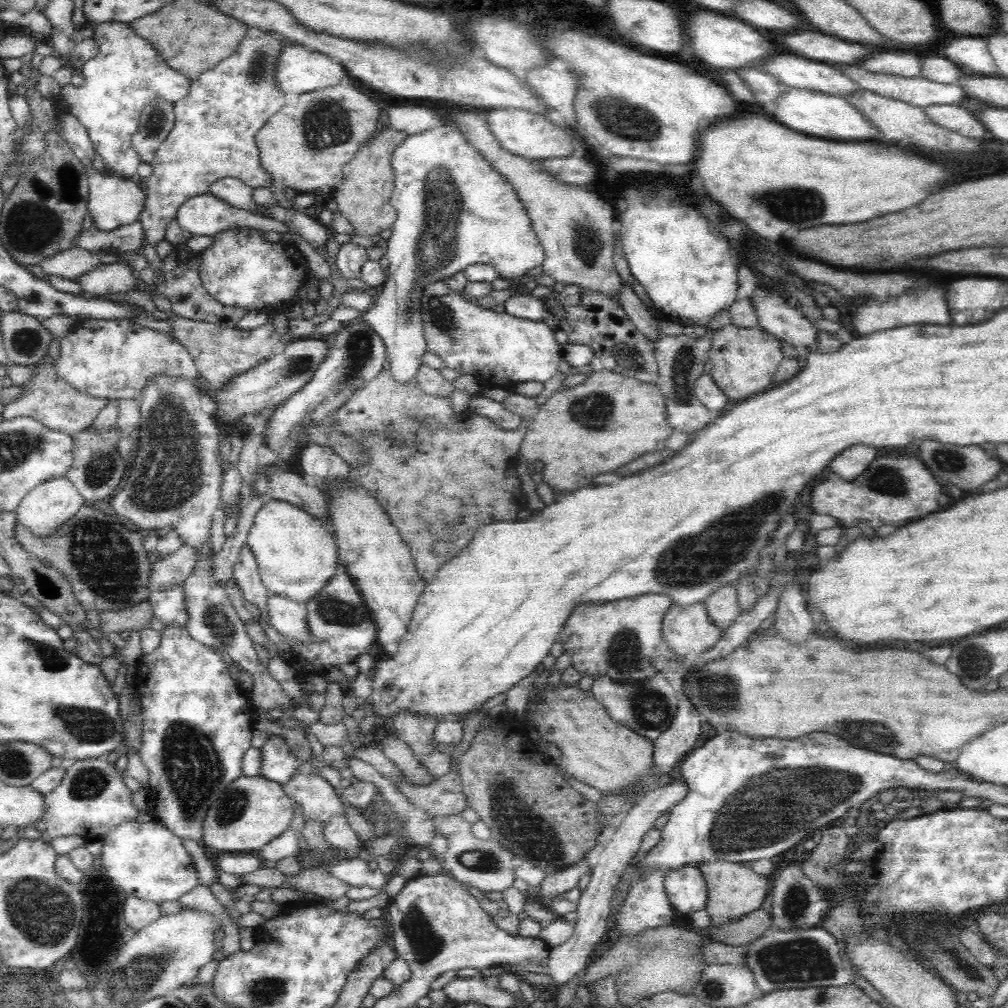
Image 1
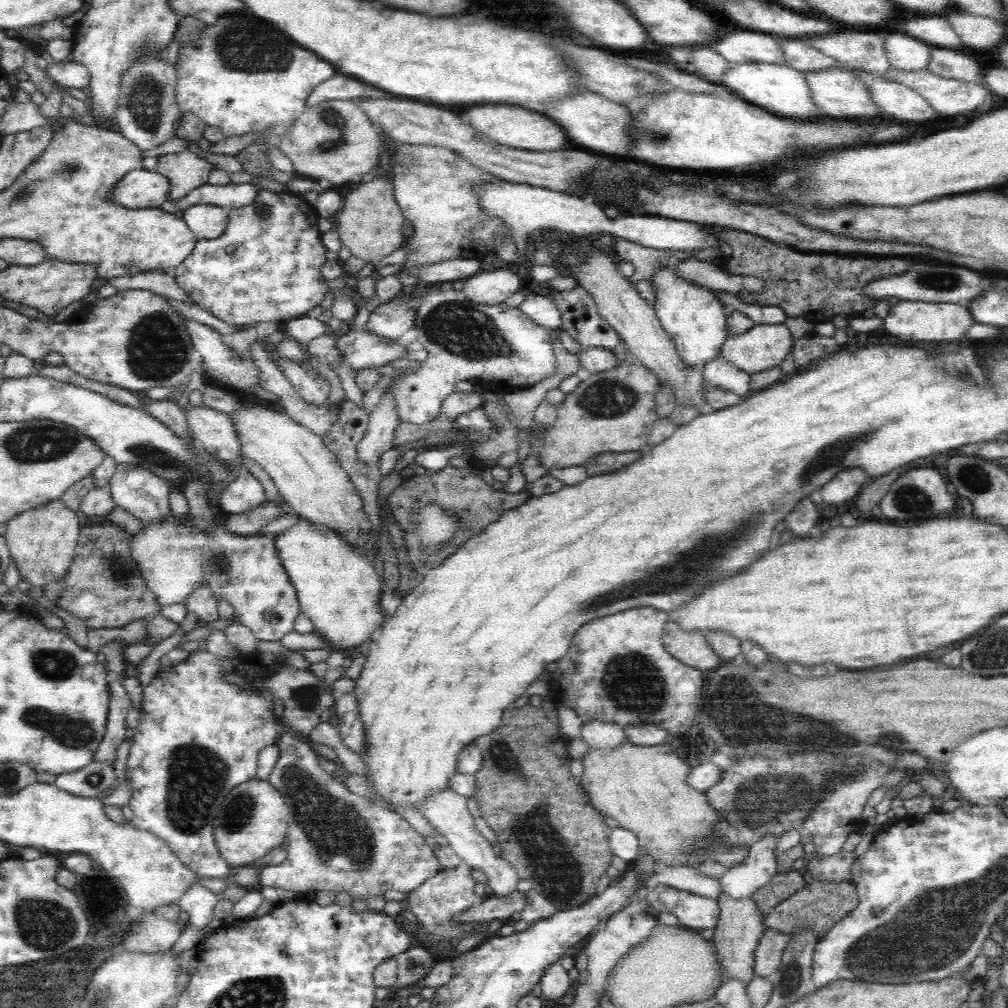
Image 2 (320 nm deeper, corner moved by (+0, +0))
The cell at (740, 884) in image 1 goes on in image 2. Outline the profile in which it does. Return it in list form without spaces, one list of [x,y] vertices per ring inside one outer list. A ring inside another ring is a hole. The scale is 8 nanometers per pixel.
[[[722,893],[719,896],[719,921],[715,928],[713,943],[716,947],[718,961],[720,961],[720,970],[724,981],[736,980],[744,983],[748,988],[748,983],[755,977],[754,963],[755,952],[759,940],[766,926],[762,922],[760,909],[756,907],[752,897],[742,900],[734,900],[728,895]]]

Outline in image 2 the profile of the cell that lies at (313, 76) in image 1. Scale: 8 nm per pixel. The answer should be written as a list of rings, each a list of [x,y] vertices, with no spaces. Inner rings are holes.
[[[250,10],[220,15],[214,23],[205,25],[196,33],[198,36],[194,40],[180,45],[178,59],[173,65],[176,73],[174,99],[180,116],[190,112],[204,124],[205,129],[220,129],[224,138],[252,133],[254,142],[234,154],[242,170],[253,176],[269,176],[285,184],[291,175],[296,174],[276,169],[270,162],[268,150],[279,148],[281,140],[306,110],[307,98],[312,91],[321,82],[334,76],[337,70],[312,52],[298,48],[296,42],[290,42],[290,38],[286,38],[284,34],[280,34],[280,30],[276,30],[276,26],[272,26],[272,21],[264,22],[264,18],[258,18]]]

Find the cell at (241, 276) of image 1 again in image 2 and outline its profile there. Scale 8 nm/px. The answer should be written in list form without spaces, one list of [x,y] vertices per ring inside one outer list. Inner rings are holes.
[[[259,188],[256,192],[256,198],[252,202],[248,202],[246,206],[232,208],[228,211],[227,230],[224,231],[219,238],[214,240],[198,240],[192,254],[178,266],[172,274],[174,274],[180,288],[186,292],[189,297],[188,302],[192,302],[196,306],[200,306],[203,311],[209,312],[212,316],[216,316],[218,320],[231,324],[236,328],[248,327],[250,324],[257,324],[258,322],[274,321],[282,324],[286,320],[305,316],[312,308],[320,307],[326,294],[329,292],[328,281],[322,276],[322,266],[327,262],[327,250],[322,243],[322,234],[318,226],[318,212],[317,209],[308,203],[301,195],[294,192],[278,192],[265,188]]]

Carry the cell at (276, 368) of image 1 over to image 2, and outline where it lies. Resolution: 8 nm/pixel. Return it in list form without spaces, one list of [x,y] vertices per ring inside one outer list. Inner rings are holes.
[[[351,329],[342,335],[337,343],[344,360],[357,371],[391,364],[398,358],[406,356],[410,348],[416,347],[416,345],[402,345],[398,338],[390,340],[369,330]]]

